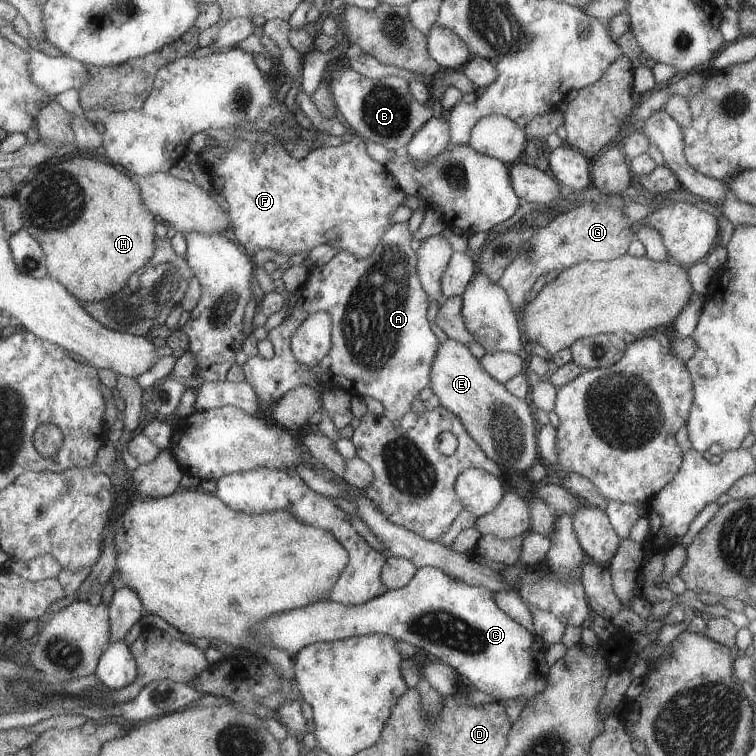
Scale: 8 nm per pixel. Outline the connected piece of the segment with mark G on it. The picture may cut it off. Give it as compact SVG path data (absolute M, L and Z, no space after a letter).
M586 202L535 229L497 283L506 290L514 310L520 313L530 301L532 285L542 274L547 275L554 270L562 272L582 261L609 261L625 255L632 238L635 238L630 225L622 214L622 208L612 210L610 204Z

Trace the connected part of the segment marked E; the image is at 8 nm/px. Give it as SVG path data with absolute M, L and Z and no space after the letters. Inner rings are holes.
M447 339L433 360L430 388L438 396L440 407L453 412L468 428L469 434L495 463L510 470L525 471L536 463L536 422L528 401L519 399L497 379L491 377L470 354L464 343Z

